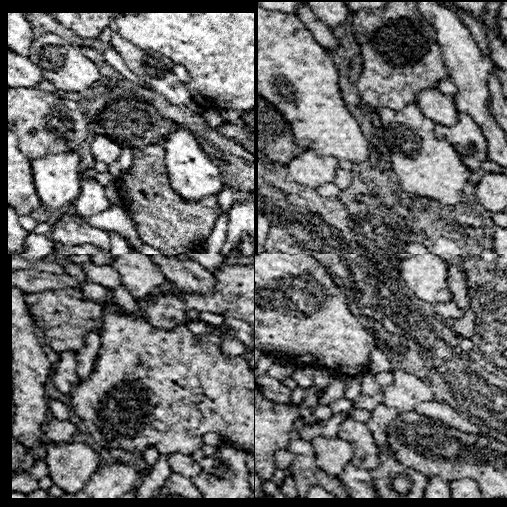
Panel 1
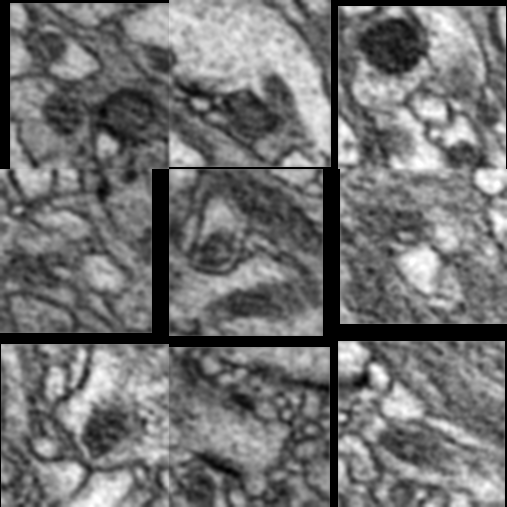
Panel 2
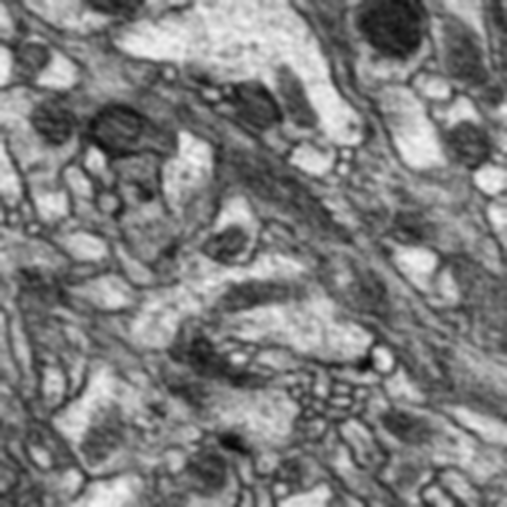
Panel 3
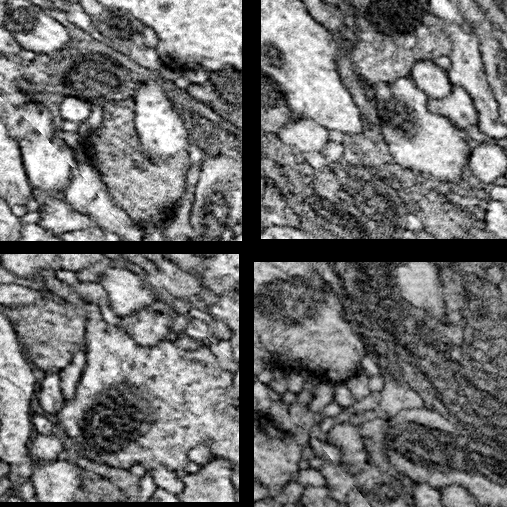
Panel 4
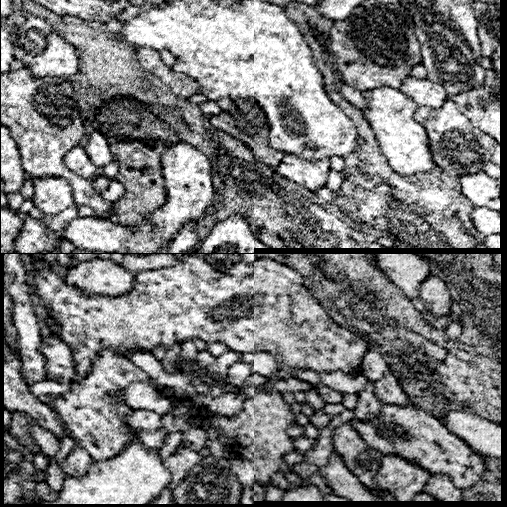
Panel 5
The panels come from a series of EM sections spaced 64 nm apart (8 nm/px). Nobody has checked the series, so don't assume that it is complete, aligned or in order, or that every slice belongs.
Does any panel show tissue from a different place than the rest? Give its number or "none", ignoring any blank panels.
none

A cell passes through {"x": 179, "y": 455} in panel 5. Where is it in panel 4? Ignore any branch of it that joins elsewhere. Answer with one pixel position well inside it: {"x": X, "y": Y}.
{"x": 167, "y": 479}

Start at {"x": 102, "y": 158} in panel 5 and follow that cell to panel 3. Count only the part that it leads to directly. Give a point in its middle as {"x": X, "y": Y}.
{"x": 96, "y": 162}

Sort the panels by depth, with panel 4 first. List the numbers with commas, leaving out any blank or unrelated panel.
4, 1, 2, 3, 5

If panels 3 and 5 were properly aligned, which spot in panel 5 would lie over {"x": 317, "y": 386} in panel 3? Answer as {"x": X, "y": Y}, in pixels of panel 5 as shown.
{"x": 309, "y": 393}

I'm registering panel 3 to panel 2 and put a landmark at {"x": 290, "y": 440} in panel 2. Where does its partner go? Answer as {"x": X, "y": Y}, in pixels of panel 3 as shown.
{"x": 301, "y": 418}

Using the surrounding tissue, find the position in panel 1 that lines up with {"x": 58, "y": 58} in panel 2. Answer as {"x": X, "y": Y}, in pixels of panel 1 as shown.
{"x": 56, "y": 67}

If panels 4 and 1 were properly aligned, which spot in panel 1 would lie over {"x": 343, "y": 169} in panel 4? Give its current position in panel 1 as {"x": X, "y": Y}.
{"x": 351, "y": 197}

